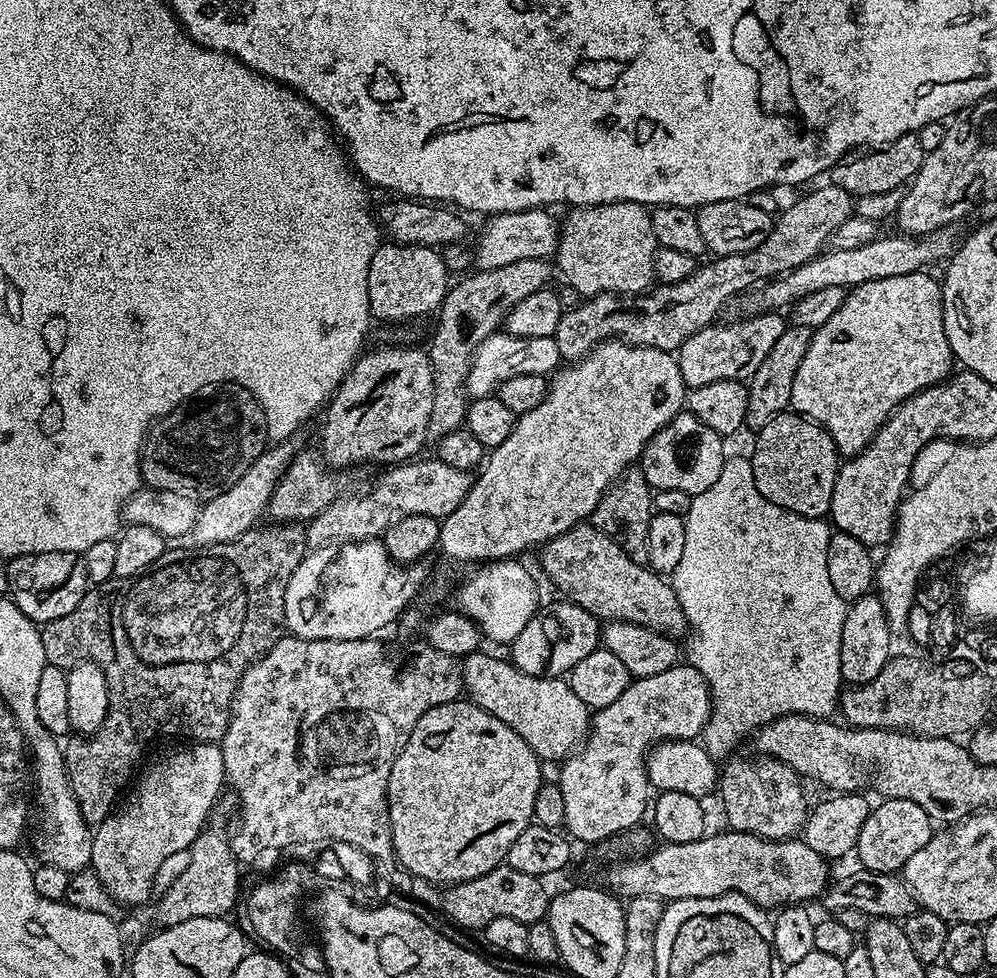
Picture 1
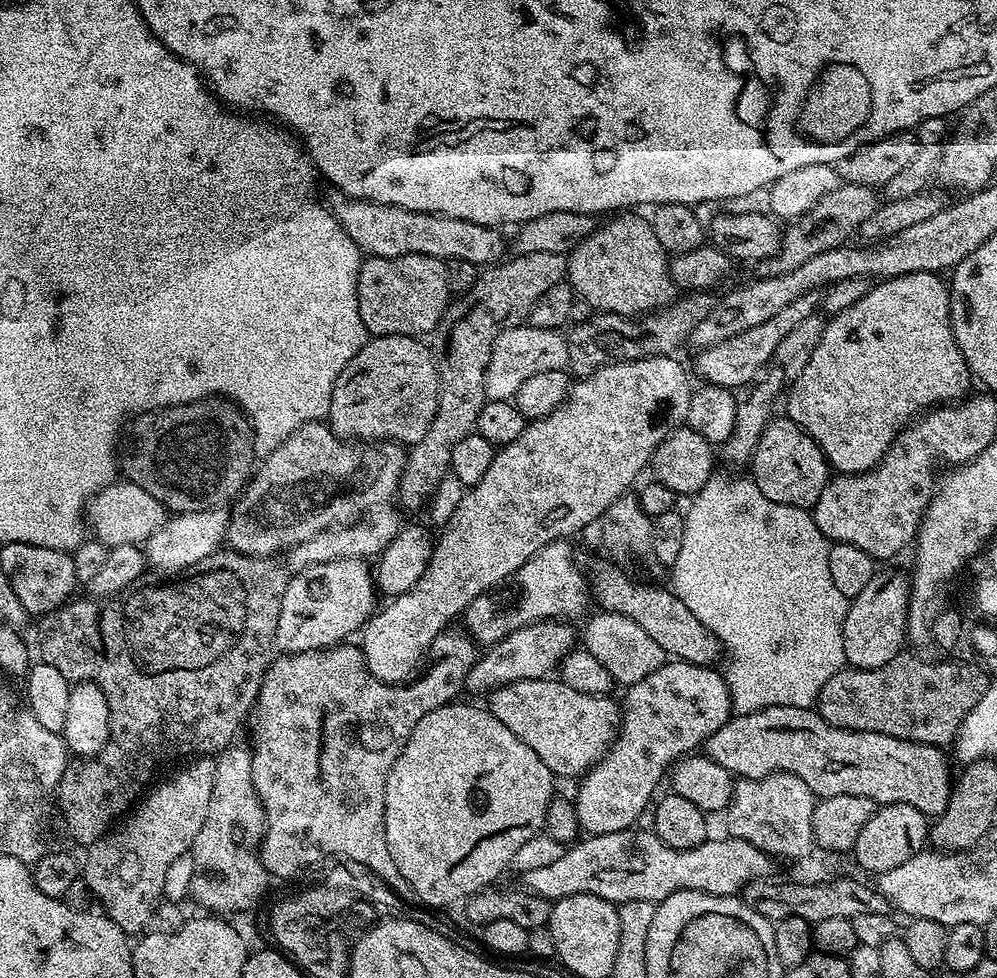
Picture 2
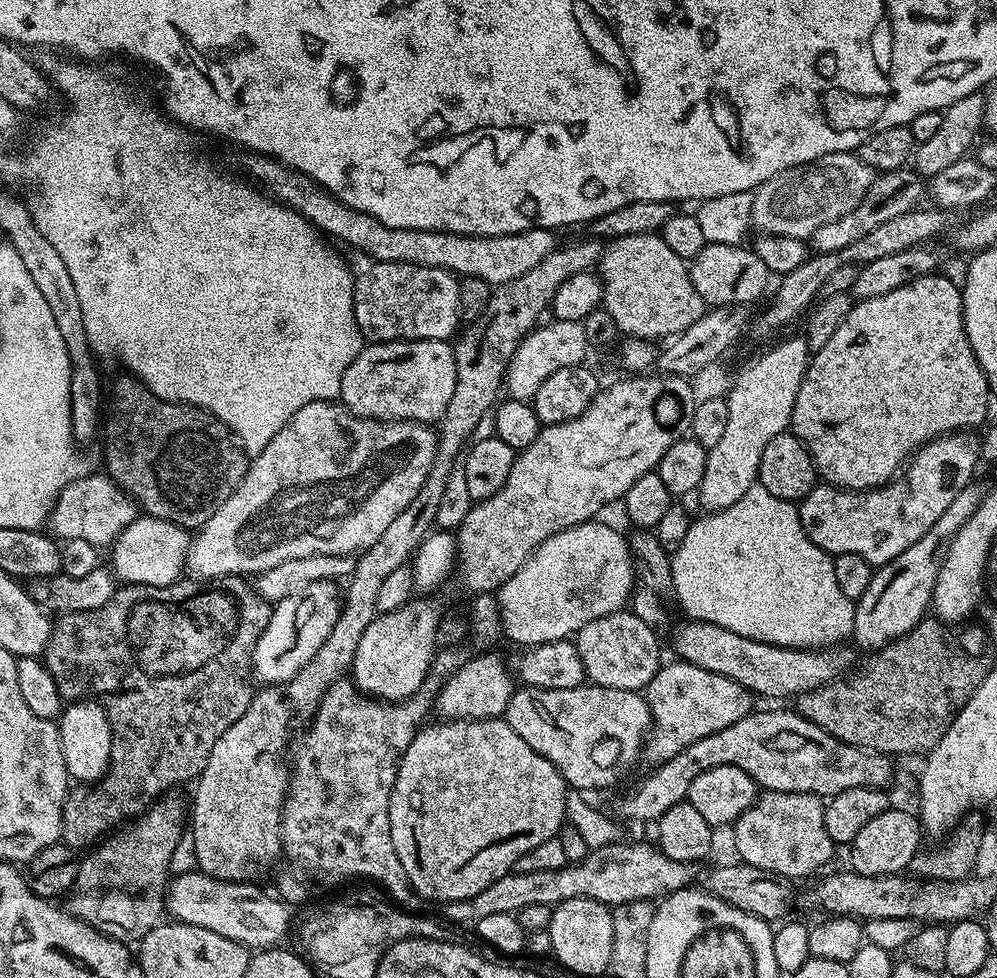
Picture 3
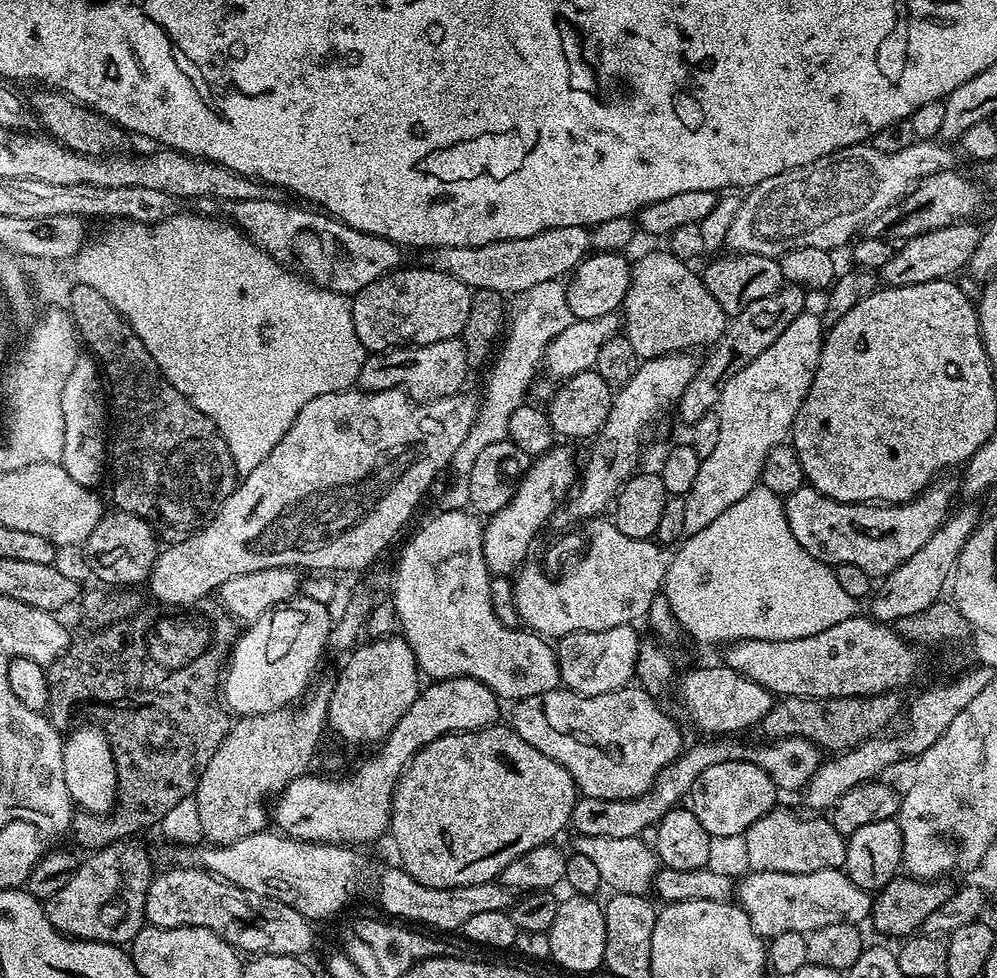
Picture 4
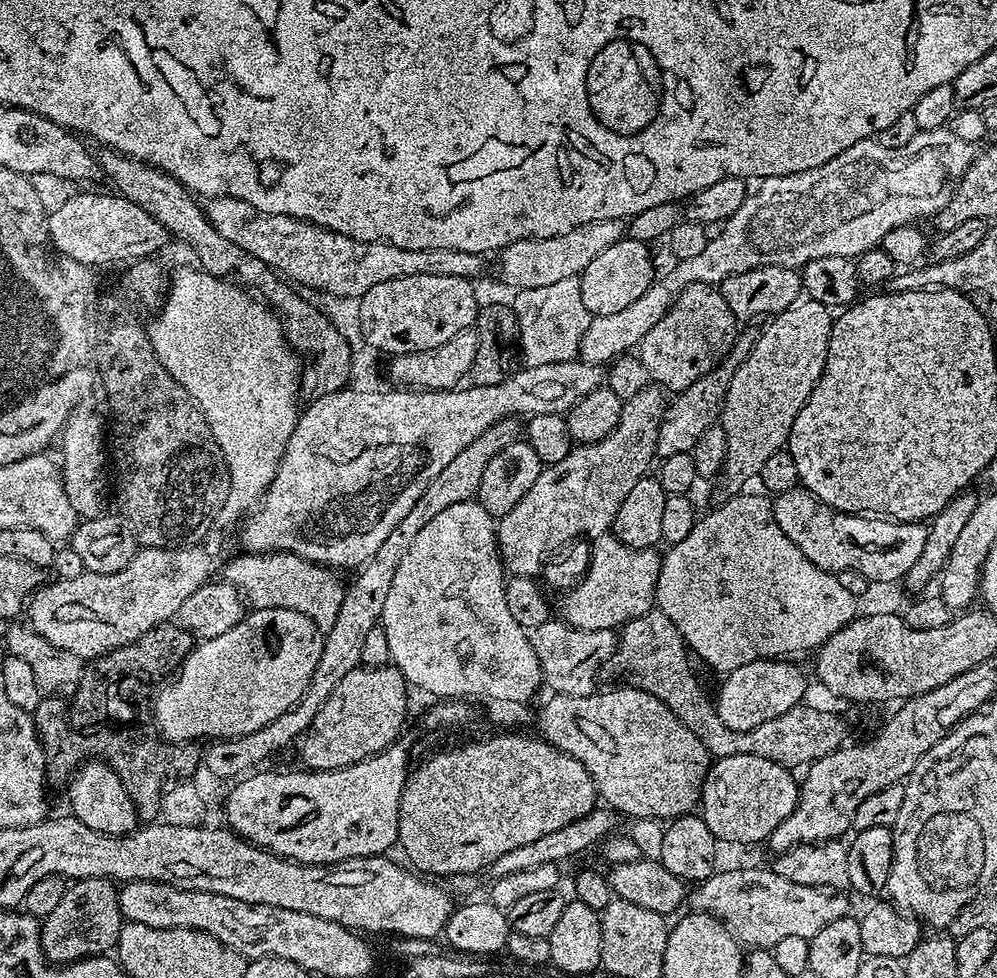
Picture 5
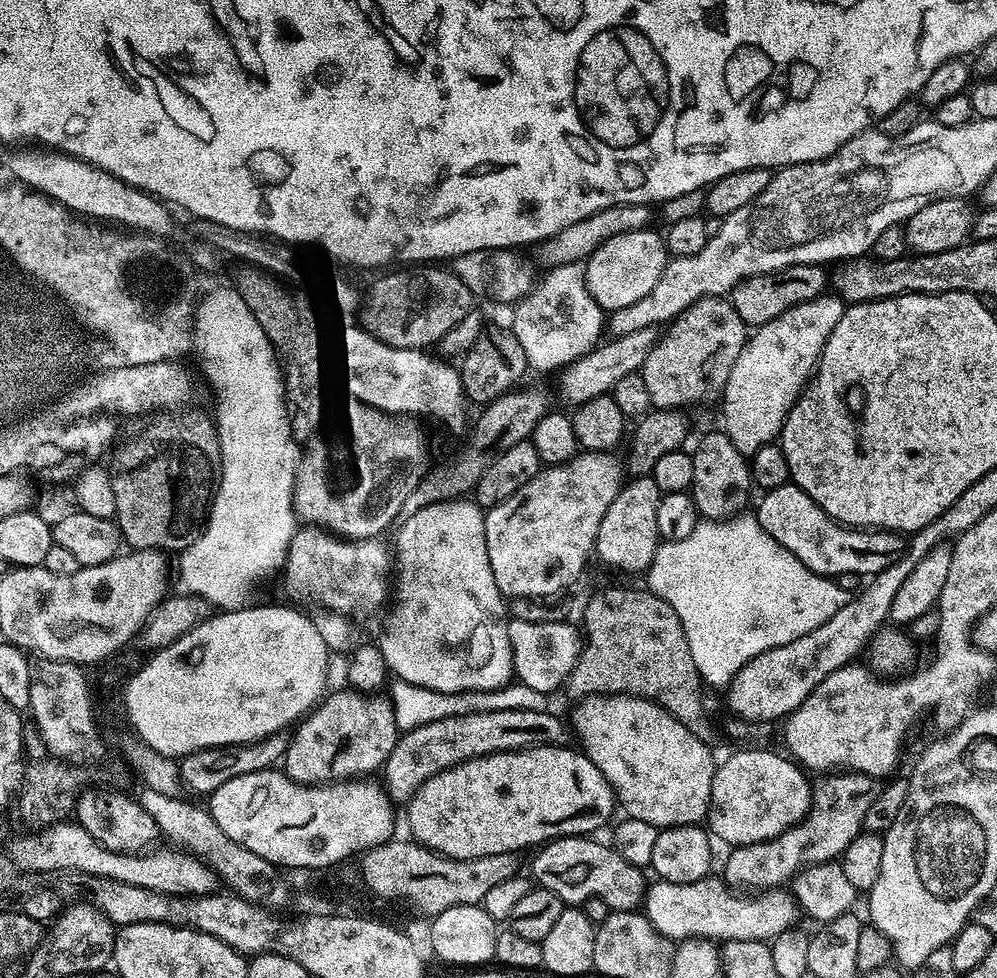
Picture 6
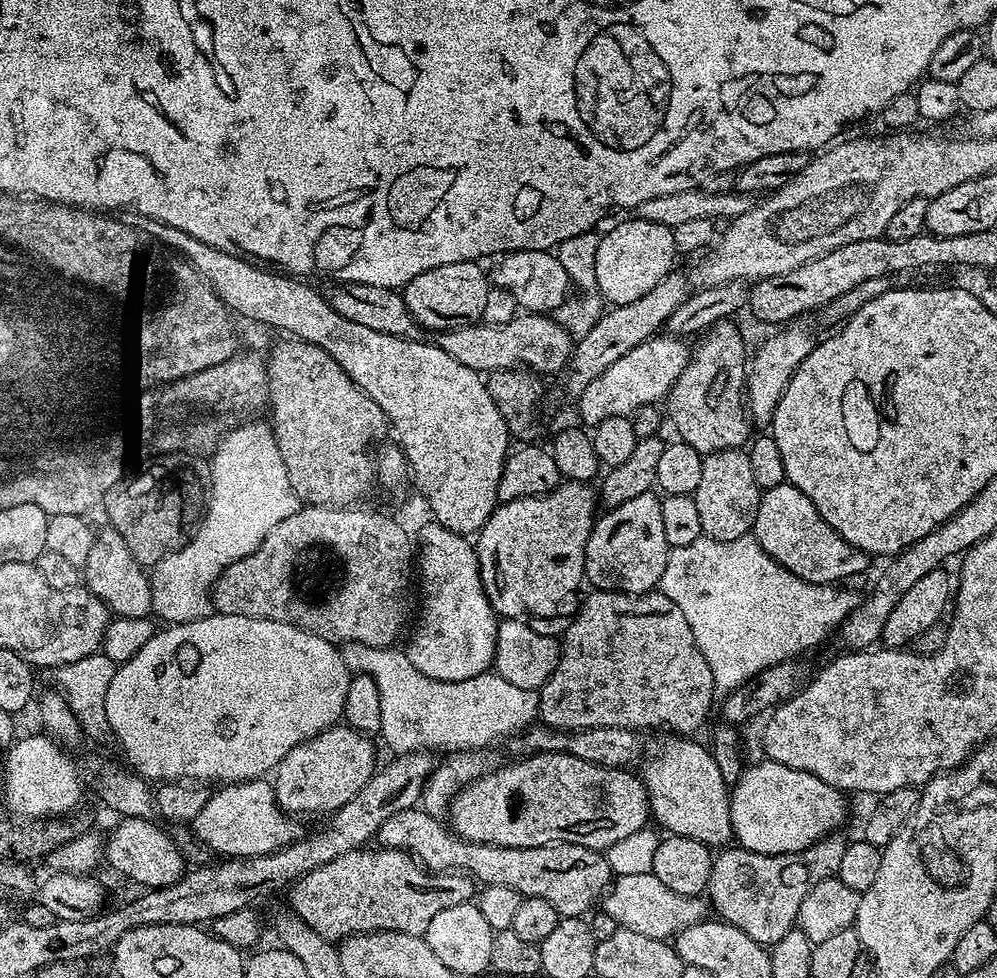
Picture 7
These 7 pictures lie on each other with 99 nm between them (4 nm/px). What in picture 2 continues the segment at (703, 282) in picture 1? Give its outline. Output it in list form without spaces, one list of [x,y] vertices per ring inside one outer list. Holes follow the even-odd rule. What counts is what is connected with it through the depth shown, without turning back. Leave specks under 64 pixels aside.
[[[841,183],[839,188],[822,197],[809,212],[802,214],[797,220],[791,221],[783,229],[780,249],[772,257],[761,260],[755,265],[755,275],[767,277],[788,274],[792,270],[797,270],[798,266],[805,265],[810,258],[822,254],[823,251],[847,245],[851,241],[848,239],[857,235],[862,222],[866,222],[866,218],[870,218],[877,211],[877,189]],[[711,291],[681,295],[665,308],[639,317],[638,322],[613,312],[592,314],[589,320],[582,321],[572,333],[567,333],[568,368],[571,375],[583,378],[621,360],[645,360],[676,354],[683,344],[687,345],[691,341],[694,328],[710,314],[714,303],[712,295]]]

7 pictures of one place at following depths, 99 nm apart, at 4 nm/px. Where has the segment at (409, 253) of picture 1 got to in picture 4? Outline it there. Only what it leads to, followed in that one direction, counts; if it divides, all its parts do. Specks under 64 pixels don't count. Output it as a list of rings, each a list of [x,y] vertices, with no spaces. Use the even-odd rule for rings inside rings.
[[[401,266],[395,272],[387,272],[382,278],[370,282],[361,292],[351,297],[354,314],[354,330],[358,334],[358,342],[369,353],[386,352],[389,348],[433,344],[443,340],[454,340],[461,335],[466,320],[470,318],[470,304],[473,289],[467,288],[458,278],[450,278],[450,274],[442,274],[427,266],[407,268]]]

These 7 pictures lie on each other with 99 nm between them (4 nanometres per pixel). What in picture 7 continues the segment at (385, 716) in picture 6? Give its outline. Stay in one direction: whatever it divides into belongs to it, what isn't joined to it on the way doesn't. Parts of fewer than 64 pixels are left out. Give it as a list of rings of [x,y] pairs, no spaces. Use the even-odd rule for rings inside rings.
[[[340,722],[303,740],[280,759],[274,769],[276,801],[289,814],[296,812],[336,812],[376,773],[376,748],[367,735]]]

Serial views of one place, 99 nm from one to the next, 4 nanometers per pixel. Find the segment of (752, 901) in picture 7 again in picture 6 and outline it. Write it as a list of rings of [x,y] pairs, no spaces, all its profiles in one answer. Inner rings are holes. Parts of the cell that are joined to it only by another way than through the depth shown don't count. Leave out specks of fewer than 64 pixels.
[[[838,772],[828,774],[819,785],[815,785],[812,791],[812,809],[808,812],[808,817],[795,827],[783,832],[778,838],[758,842],[757,844],[742,844],[728,856],[728,861],[724,864],[722,879],[729,886],[740,886],[736,884],[749,884],[752,890],[776,890],[787,885],[802,868],[810,864],[831,864],[839,861],[844,855],[846,846],[854,842],[860,833],[864,831],[864,819],[866,810],[870,810],[870,805],[878,798],[882,787],[881,781],[875,776],[867,776],[861,772]]]

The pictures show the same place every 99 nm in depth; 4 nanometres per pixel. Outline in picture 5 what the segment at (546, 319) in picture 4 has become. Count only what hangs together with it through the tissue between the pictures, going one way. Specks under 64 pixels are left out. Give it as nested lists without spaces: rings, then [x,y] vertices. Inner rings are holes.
[[[567,279],[565,281],[554,282],[553,285],[519,289],[515,293],[515,296],[516,298],[513,304],[510,304],[510,306],[512,309],[512,315],[516,319],[515,327],[518,329],[518,331],[520,330],[520,348],[522,351],[524,351],[523,363],[527,366],[546,366],[546,362],[562,362],[563,360],[577,359],[580,350],[580,343],[582,342],[582,338],[586,334],[586,330],[590,326],[590,322],[592,321],[593,317],[592,314],[588,310],[586,310],[586,306],[583,305],[579,279]]]

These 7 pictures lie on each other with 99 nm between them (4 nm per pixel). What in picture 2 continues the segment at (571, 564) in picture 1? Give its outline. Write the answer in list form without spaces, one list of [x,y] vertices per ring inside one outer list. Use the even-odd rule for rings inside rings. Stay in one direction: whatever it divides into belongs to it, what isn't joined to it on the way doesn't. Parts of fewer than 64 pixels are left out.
[[[607,563],[590,576],[590,596],[597,609],[622,614],[630,618],[630,622],[638,622],[638,626],[642,626],[642,630],[646,630],[646,634],[650,634],[650,638],[654,638],[654,642],[662,646],[665,657],[672,660],[712,666],[717,663],[716,659],[721,659],[722,649],[716,635],[702,626],[702,622],[694,618],[694,614],[690,614],[686,602],[679,600],[675,591],[667,587],[655,588],[652,584],[639,584],[623,572],[623,567]]]

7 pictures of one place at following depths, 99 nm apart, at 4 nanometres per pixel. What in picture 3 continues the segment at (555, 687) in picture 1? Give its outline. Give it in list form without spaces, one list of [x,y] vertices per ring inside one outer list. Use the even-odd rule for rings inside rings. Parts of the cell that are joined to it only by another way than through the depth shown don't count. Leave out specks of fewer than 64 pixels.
[[[585,682],[570,690],[520,686],[513,691],[503,719],[560,771],[569,789],[608,788],[641,759],[652,723],[648,701],[640,692],[603,688]]]

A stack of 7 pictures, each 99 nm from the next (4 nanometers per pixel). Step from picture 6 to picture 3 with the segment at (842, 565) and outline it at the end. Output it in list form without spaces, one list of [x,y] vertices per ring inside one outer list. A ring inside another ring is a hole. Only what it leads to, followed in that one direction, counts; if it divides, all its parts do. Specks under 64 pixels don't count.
[[[972,430],[949,432],[946,436],[937,436],[922,445],[917,452],[912,453],[906,467],[899,478],[893,478],[878,488],[866,488],[862,492],[853,492],[846,488],[836,488],[832,484],[817,483],[816,487],[799,501],[800,521],[802,530],[822,550],[833,557],[842,554],[856,554],[871,566],[879,566],[898,558],[902,550],[914,546],[943,512],[954,502],[954,497],[977,475],[976,464],[980,459],[980,436]]]

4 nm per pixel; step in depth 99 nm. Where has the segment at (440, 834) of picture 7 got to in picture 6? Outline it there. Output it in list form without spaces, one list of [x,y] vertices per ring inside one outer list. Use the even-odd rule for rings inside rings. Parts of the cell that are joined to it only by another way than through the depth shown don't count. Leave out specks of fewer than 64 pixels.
[[[560,836],[548,841],[536,854],[531,879],[539,887],[558,894],[566,906],[583,906],[588,899],[602,899],[611,911],[635,912],[644,903],[645,869],[626,862],[615,847],[607,848],[592,836]]]

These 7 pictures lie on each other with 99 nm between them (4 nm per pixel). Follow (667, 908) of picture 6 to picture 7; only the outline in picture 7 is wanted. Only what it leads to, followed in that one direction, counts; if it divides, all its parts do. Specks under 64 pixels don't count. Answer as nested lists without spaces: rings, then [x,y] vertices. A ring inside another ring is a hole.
[[[652,871],[616,876],[602,897],[602,910],[610,914],[619,927],[638,930],[638,934],[659,940],[668,940],[675,937],[677,932],[700,924],[710,912],[709,905],[700,896],[674,894],[674,890],[669,890],[662,882],[658,882]]]

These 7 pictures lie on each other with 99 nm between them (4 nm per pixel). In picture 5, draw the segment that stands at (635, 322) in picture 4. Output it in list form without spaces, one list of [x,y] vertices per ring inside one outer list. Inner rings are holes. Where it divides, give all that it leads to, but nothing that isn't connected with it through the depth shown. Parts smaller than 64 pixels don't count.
[[[690,284],[683,288],[657,324],[642,338],[638,357],[648,371],[653,385],[675,394],[686,390],[690,382],[698,382],[702,374],[716,367],[728,355],[738,335],[736,316],[726,306],[719,287]]]

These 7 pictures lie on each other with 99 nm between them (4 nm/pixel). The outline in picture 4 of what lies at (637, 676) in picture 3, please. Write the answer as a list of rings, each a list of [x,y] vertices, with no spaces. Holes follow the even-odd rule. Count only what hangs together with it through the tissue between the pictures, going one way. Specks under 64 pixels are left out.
[[[633,625],[614,626],[614,630],[571,632],[559,637],[555,645],[561,681],[580,696],[597,696],[629,687],[636,674],[642,637]]]

